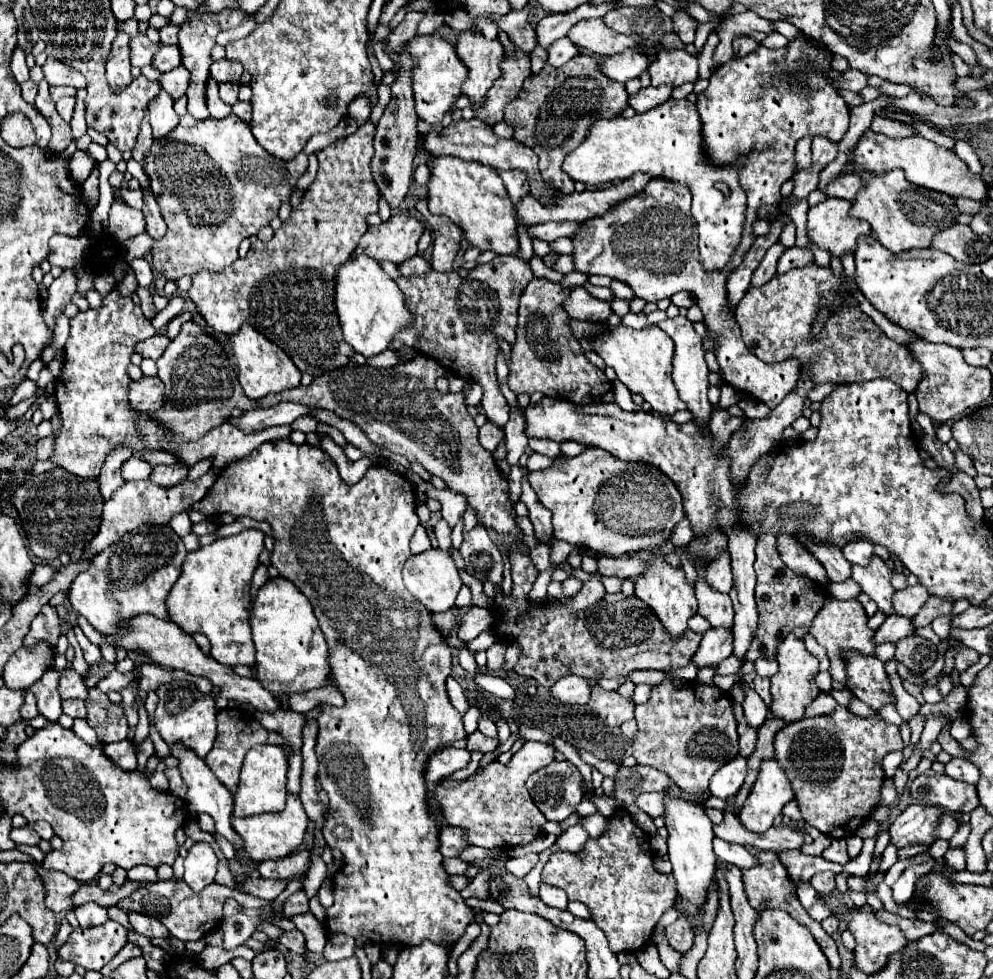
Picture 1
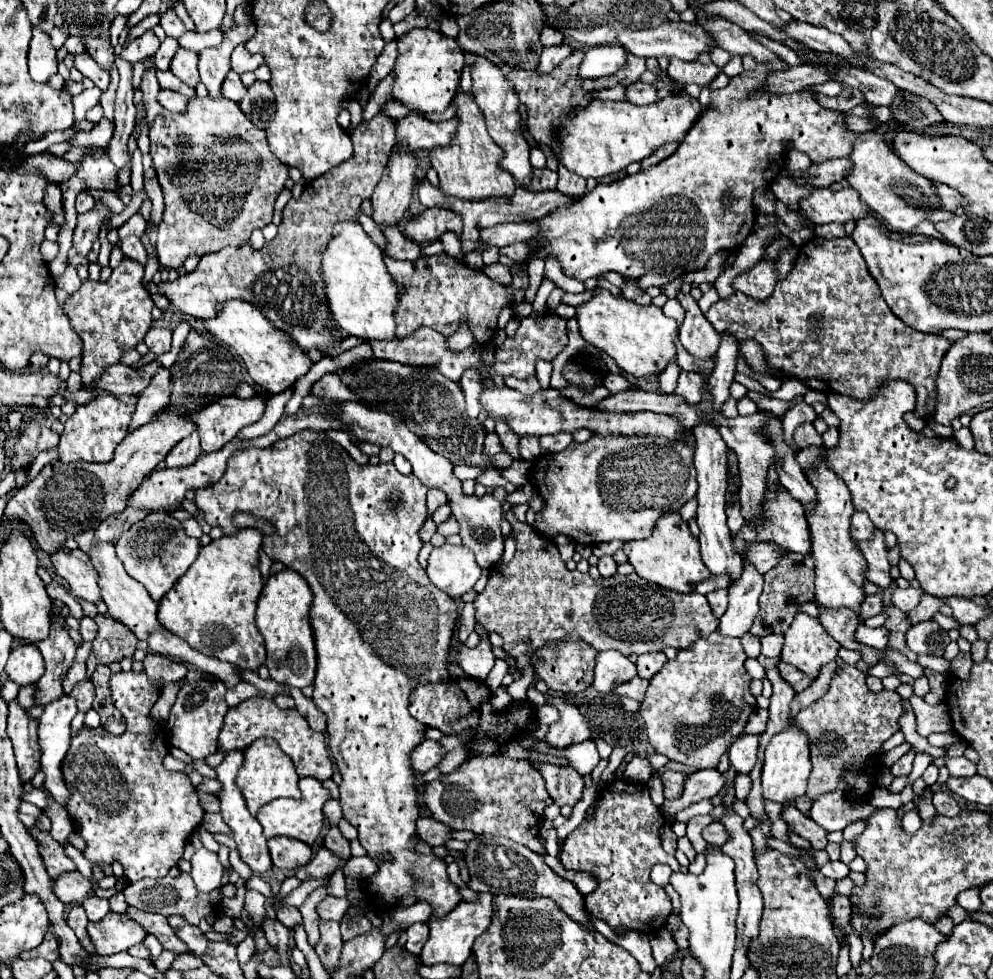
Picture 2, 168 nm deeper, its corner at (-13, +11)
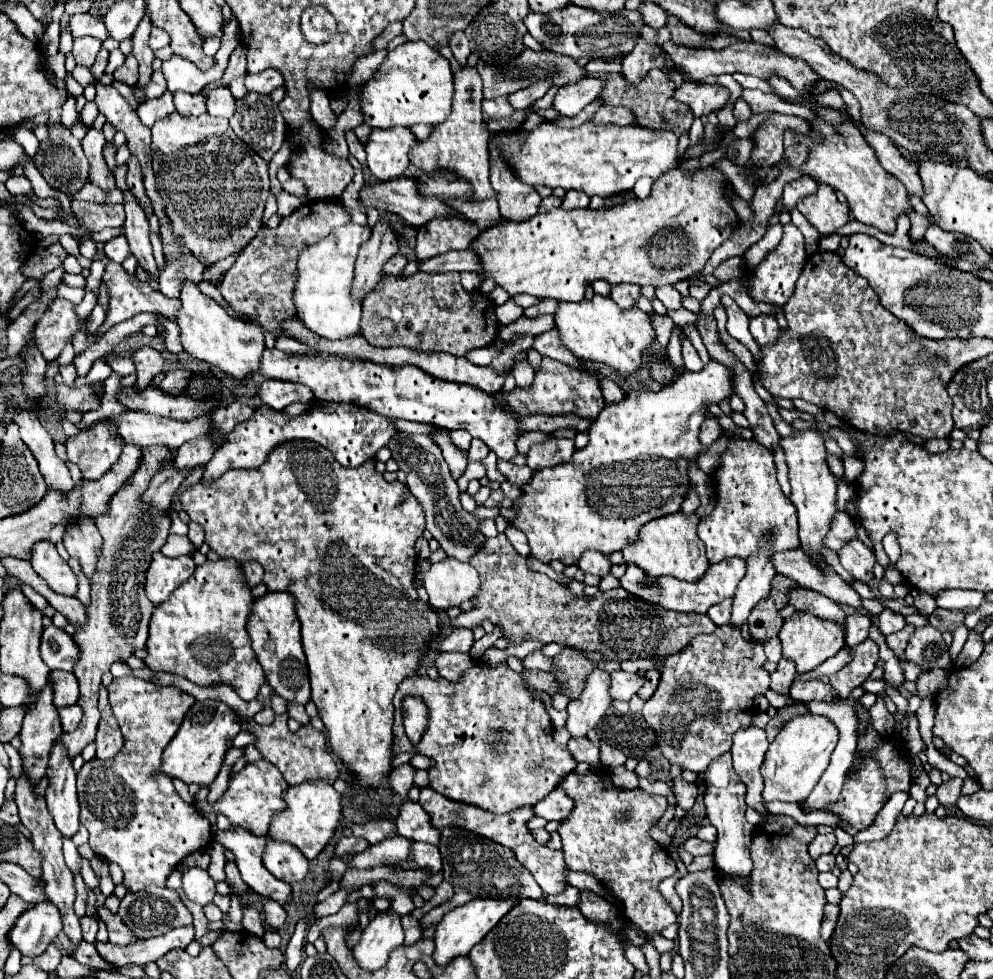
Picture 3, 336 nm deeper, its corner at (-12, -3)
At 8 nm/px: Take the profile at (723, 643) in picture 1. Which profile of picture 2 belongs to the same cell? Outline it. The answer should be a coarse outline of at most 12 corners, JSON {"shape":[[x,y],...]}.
{"shape":[[744,566],[718,632],[740,638],[758,614],[764,576]]}

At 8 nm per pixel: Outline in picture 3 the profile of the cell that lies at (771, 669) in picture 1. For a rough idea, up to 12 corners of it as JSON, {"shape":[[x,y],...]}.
{"shape":[[767,640],[767,660],[777,664],[781,660],[781,640]]}

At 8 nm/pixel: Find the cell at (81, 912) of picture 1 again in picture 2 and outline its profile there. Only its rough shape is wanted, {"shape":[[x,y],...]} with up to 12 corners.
{"shape":[[98,896],[86,898],[84,906],[90,922],[110,912],[108,900]]}

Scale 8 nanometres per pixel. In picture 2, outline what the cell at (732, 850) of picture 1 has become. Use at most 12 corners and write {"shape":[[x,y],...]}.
{"shape":[[712,822],[702,830],[710,844],[724,844],[730,840],[722,822]]}

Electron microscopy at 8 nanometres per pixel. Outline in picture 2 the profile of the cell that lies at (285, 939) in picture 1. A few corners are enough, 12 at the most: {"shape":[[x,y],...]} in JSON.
{"shape":[[280,908],[276,916],[286,928],[304,924],[300,910]]}

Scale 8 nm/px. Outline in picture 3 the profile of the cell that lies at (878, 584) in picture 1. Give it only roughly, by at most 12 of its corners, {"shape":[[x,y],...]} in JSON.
{"shape":[[857,538],[841,550],[843,568],[859,582],[873,580],[875,556]]}

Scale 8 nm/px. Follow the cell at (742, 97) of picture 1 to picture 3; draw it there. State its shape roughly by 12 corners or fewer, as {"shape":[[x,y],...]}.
{"shape":[[713,166],[647,200],[535,214],[477,236],[509,296],[703,270],[739,218]]}

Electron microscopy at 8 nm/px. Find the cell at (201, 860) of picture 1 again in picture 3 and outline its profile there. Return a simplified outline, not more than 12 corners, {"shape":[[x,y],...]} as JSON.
{"shape":[[201,868],[183,872],[183,894],[201,906],[215,896],[215,882]]}

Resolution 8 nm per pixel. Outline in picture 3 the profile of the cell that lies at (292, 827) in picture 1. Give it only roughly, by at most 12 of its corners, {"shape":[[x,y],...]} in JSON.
{"shape":[[325,780],[287,788],[269,838],[307,860],[343,818],[341,794]]}

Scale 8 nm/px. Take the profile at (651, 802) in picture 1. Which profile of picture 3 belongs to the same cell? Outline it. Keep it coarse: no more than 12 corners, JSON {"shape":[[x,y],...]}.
{"shape":[[681,776],[673,780],[677,806],[691,810],[699,788]]}

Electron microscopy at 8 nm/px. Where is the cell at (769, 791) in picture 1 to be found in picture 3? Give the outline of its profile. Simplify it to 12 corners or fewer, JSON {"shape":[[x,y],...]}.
{"shape":[[827,716],[791,718],[769,744],[767,802],[801,802],[839,740]]}

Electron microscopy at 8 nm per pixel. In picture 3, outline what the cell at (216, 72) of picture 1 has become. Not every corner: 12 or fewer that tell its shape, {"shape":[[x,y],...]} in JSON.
{"shape":[[277,70],[247,74],[247,90],[271,94],[283,86],[283,76]]}

